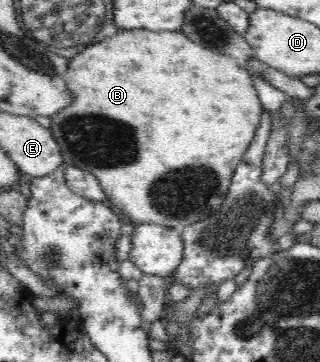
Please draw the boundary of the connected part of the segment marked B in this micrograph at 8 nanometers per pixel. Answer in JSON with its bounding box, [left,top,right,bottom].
[49,30,265,229]

